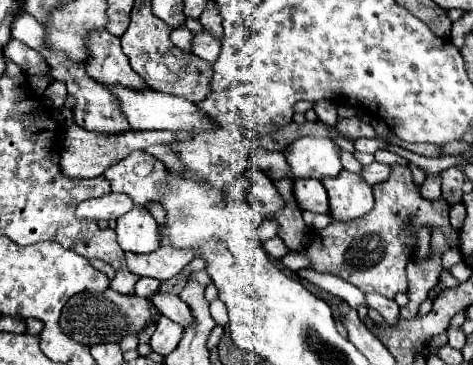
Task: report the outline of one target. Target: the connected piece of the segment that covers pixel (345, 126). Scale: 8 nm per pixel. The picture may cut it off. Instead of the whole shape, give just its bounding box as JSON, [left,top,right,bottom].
[337,118,377,140]

